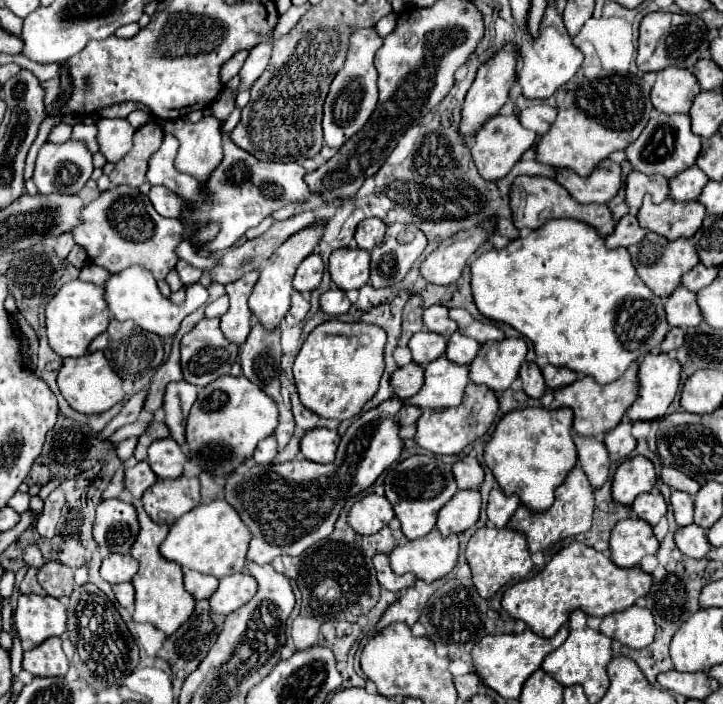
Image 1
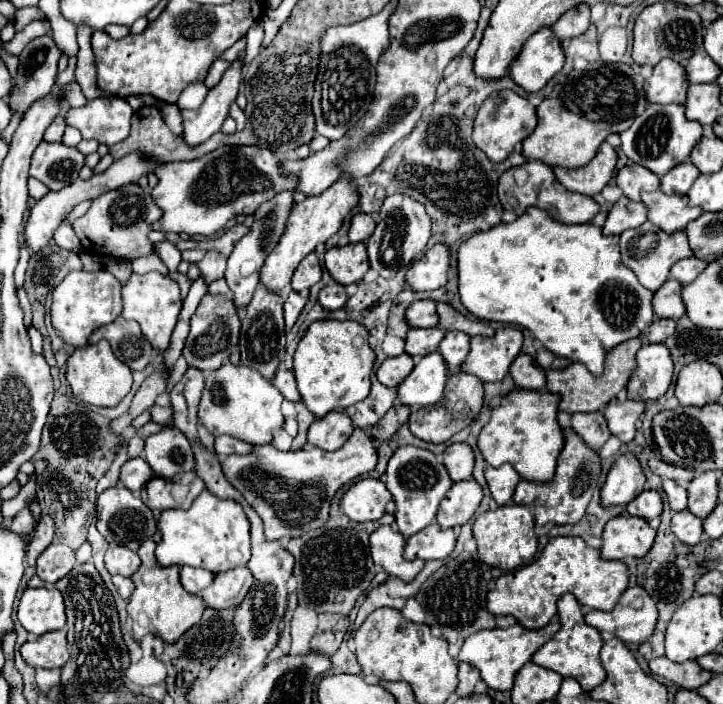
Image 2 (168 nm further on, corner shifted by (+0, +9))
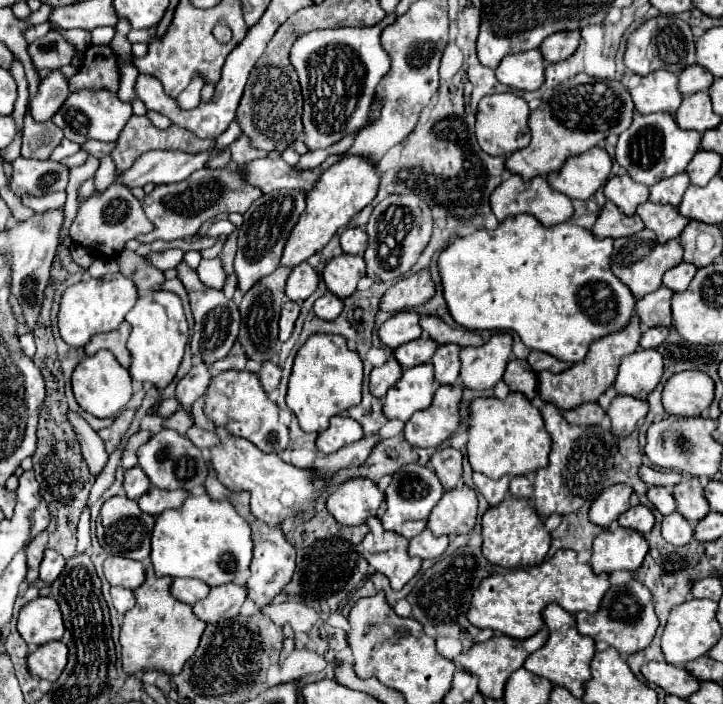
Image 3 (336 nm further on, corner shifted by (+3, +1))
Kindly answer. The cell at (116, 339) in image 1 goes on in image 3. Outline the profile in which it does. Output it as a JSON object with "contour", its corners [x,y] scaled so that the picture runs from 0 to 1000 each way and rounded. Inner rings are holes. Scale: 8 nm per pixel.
{"contour":[[[172,457],[160,472],[133,474],[133,477],[119,489],[116,497],[119,497],[122,506],[127,506],[127,503],[133,503],[136,497],[147,494],[147,497],[152,497],[152,500],[160,506],[160,511],[163,511],[172,523],[177,523],[177,520],[180,520],[180,503],[177,503],[177,497],[174,497],[174,480],[177,480],[177,474],[180,474],[180,460]]]}

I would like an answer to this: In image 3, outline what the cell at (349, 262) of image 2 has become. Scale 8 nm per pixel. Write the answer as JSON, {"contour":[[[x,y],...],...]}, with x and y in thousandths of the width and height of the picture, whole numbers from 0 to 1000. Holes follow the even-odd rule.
{"contour":[[[484,361],[459,366],[445,384],[445,395],[454,412],[467,423],[481,423],[492,412],[492,403],[501,392],[506,392],[503,366]]]}

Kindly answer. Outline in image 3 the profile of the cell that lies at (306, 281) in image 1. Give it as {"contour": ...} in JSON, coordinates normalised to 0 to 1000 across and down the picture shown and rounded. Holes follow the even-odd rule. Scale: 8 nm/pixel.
{"contour":[[[418,372],[412,375],[404,389],[398,392],[398,401],[396,401],[396,420],[404,426],[404,429],[420,429],[429,418],[434,418],[434,412],[440,409],[440,386],[426,375],[426,372]]]}

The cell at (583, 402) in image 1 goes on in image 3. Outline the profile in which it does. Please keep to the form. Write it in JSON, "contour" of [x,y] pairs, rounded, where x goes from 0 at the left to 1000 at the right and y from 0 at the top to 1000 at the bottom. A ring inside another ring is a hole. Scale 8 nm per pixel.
{"contour":[[[880,449],[871,452],[871,457],[855,469],[846,472],[841,477],[833,477],[827,483],[822,483],[816,489],[816,497],[811,503],[811,509],[799,517],[791,517],[786,526],[766,531],[766,528],[747,528],[744,531],[744,560],[752,571],[763,571],[777,582],[788,582],[791,577],[802,577],[805,571],[819,571],[827,568],[827,563],[844,548],[849,545],[849,537],[855,531],[855,520],[860,506],[874,503],[877,497],[882,497],[882,486],[885,486],[885,455]]]}

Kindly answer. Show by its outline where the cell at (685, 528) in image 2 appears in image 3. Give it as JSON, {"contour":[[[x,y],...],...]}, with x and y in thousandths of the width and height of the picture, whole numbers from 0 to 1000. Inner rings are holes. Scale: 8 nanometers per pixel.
{"contour":[[[929,727],[924,733],[918,733],[916,741],[916,764],[932,776],[946,776],[949,770],[954,770],[960,761],[960,750],[954,741],[949,741],[949,736],[943,736],[943,730]]]}

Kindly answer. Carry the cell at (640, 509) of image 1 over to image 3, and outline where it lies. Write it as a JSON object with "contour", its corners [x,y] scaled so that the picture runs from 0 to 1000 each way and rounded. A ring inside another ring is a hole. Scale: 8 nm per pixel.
{"contour":[[[882,716],[882,719],[874,719],[871,724],[866,724],[855,733],[855,747],[882,753],[885,759],[896,759],[905,747],[905,733],[893,719]]]}

